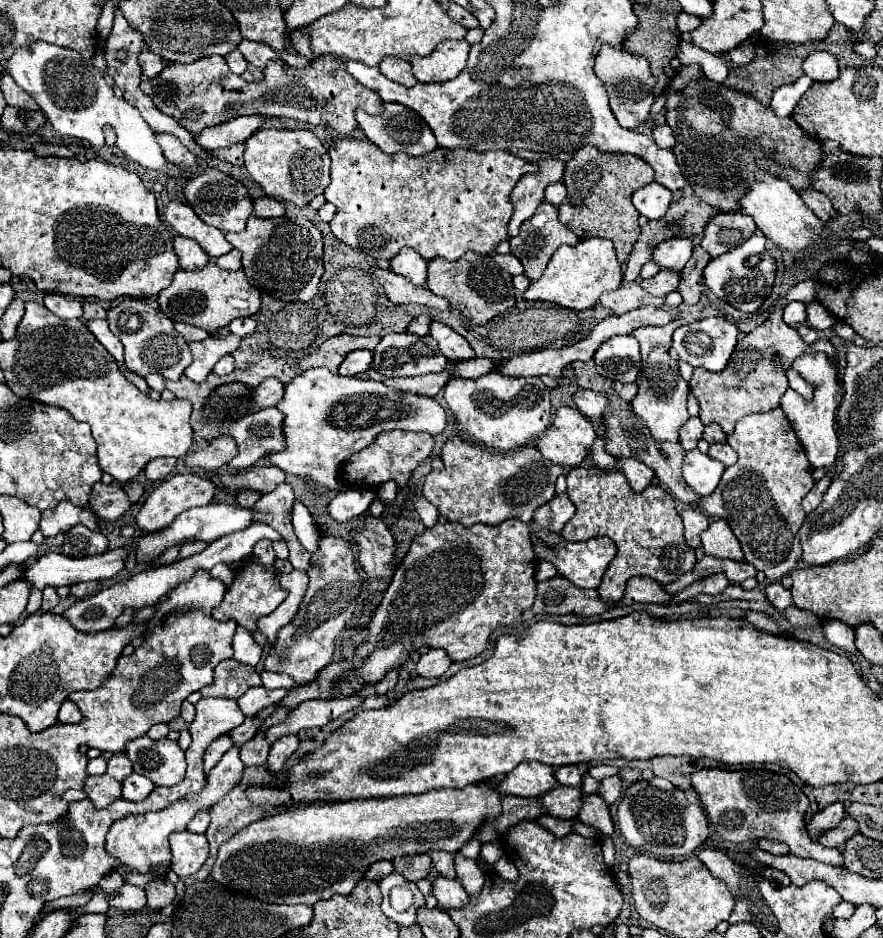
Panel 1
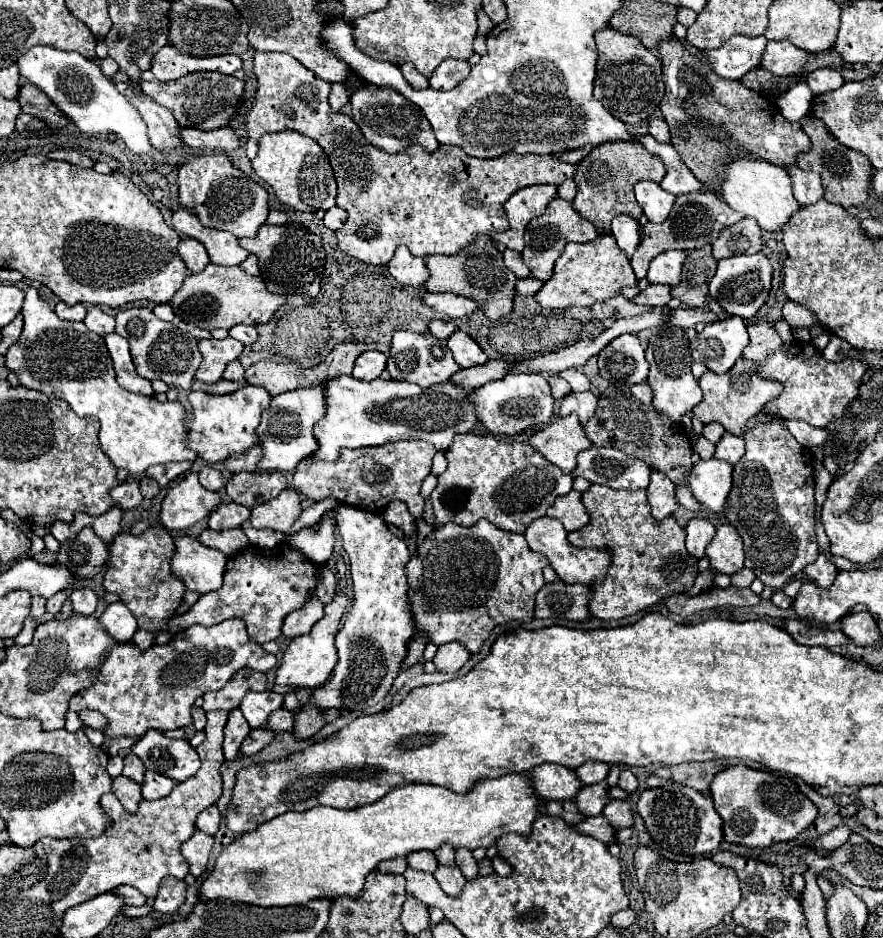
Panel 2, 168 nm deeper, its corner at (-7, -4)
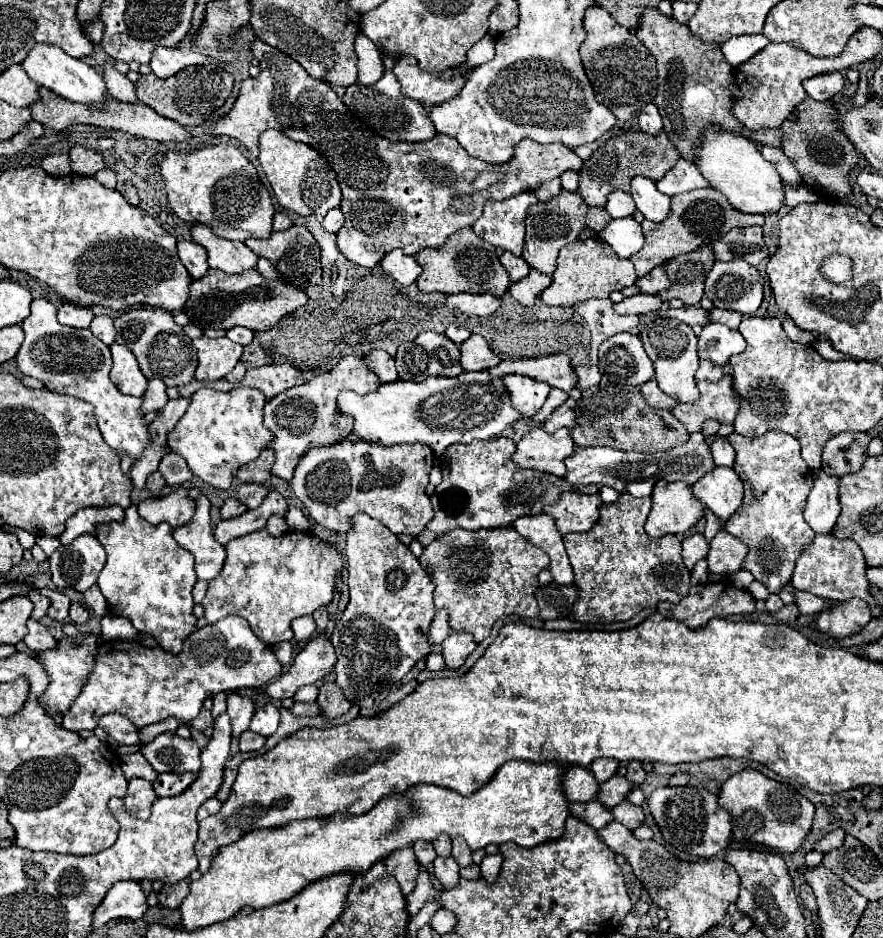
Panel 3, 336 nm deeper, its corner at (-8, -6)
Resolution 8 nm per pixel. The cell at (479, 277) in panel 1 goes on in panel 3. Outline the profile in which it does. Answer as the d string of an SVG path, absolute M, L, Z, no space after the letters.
M473 228L455 232L441 248L423 248L421 252L417 252L415 260L423 268L421 276L415 282L421 292L443 292L443 294L491 292L495 296L503 296L511 282L495 254L495 248L489 246L485 240L481 240L473 232Z

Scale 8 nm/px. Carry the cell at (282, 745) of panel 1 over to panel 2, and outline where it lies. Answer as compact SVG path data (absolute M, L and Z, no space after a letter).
M304 704L300 708L298 718L294 722L294 738L296 740L308 740L324 726L324 720L320 718L320 710L322 708L312 706L312 704Z

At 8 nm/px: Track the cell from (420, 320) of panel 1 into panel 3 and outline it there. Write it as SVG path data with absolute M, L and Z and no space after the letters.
M451 324L449 328L447 328L447 338L449 340L453 340L455 344L463 344L469 336L471 336L471 332L469 330L465 330L465 328L461 328L461 326L457 326L457 324Z

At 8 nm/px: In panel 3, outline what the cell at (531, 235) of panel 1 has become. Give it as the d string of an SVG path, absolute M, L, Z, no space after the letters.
M561 190L559 196L553 196L547 202L539 202L529 208L525 226L527 226L527 236L525 236L525 248L523 248L523 258L531 264L531 268L551 276L555 270L555 262L559 256L559 250L571 242L577 240L577 234L585 228L591 228L595 232L601 232L609 222L611 216L605 208L593 208L585 206L585 200L581 200L579 192L565 192Z

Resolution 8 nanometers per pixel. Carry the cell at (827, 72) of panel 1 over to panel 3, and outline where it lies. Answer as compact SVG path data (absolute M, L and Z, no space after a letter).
M825 72L819 76L813 76L803 82L803 88L813 100L831 100L837 96L845 86L845 78L839 72Z

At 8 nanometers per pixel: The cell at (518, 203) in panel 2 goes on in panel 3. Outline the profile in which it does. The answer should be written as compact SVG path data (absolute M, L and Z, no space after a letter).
M521 192L501 202L485 202L483 216L473 224L477 236L485 242L521 256L525 240L525 212L531 204L537 204L533 192Z

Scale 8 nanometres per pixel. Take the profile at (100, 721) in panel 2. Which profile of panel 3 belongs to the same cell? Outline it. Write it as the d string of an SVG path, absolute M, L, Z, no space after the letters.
M105 714L99 720L99 726L109 736L113 736L119 744L139 744L137 726L133 726L133 722L129 718L125 718L123 714Z

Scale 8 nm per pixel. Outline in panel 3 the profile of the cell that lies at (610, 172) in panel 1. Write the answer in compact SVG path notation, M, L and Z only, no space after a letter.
M625 132L619 136L611 136L603 146L599 146L589 160L583 162L583 168L579 170L579 194L583 196L585 204L603 208L607 204L607 194L615 188L625 190L629 188L629 182L633 176L641 174L645 178L651 178L653 182L661 180L669 168L681 158L677 148L671 144L665 132L659 132L657 136L649 136L645 132Z

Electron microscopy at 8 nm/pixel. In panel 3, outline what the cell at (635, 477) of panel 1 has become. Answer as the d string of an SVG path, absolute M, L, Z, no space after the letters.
M659 480L651 494L653 506L645 522L649 538L661 538L667 534L683 534L691 530L701 518L705 504L697 500L691 486L685 482Z

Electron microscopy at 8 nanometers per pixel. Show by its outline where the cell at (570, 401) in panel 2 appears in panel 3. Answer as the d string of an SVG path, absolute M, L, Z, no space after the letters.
M569 396L565 404L555 408L551 416L543 422L545 432L555 432L559 428L575 428L575 398Z

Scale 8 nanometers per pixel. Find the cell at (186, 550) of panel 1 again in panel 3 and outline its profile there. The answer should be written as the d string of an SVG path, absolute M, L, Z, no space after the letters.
M227 498L225 500L225 504L223 504L223 508L221 508L221 520L229 520L229 518L237 518L239 514L243 514L247 508L245 508L245 504L241 504L241 502L237 502L235 498Z

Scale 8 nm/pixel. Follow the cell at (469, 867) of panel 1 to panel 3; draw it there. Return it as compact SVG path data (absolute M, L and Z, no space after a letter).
M453 838L453 858L457 860L457 864L459 864L461 868L471 866L471 850L467 848L465 840Z

